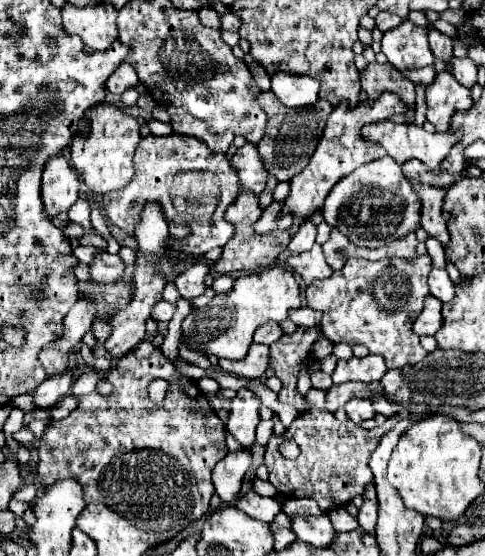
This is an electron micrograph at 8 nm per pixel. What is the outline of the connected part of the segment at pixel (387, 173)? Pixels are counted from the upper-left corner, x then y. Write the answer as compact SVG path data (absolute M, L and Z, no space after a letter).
M386 155L336 183L324 203L324 221L332 227L340 227L354 245L376 249L404 237L420 225L420 201L416 199L410 181L402 175L400 165Z

